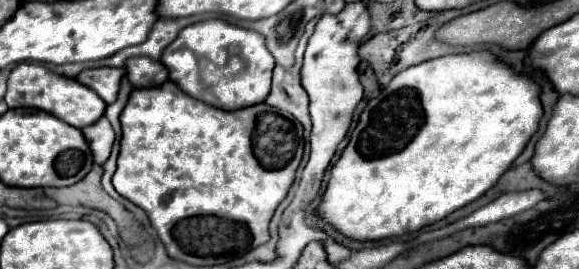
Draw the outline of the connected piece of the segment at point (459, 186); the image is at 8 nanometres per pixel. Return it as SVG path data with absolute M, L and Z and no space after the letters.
M488 52L448 54L448 56L442 56L442 58L436 58L436 60L428 60L428 62L410 66L410 68L402 70L400 74L396 74L392 78L392 82L386 88L382 88L382 92L374 100L370 100L368 106L364 108L364 112L360 114L358 126L354 128L348 146L344 148L344 152L340 154L340 160L332 168L332 180L328 182L328 190L324 192L322 202L318 204L316 212L334 230L338 230L348 240L356 240L356 242L376 242L376 240L386 240L386 238L418 232L420 228L430 226L430 224L442 220L442 218L446 218L454 210L470 204L472 200L482 196L488 188L492 188L496 184L496 180L512 166L512 162L524 150L530 136L538 130L540 118L542 118L542 106L540 106L538 84L532 82L530 78L522 76L522 74L512 72L512 68L508 68L506 64L496 62L496 58Z

